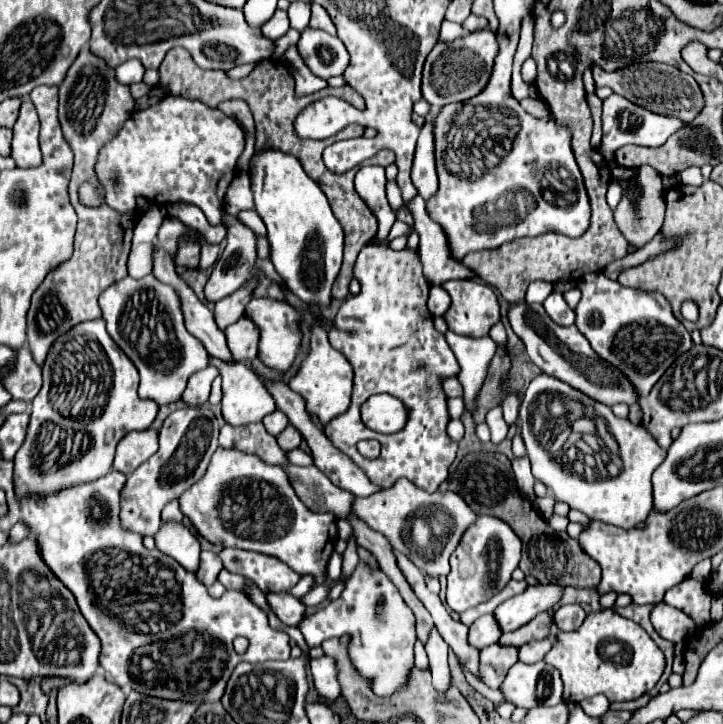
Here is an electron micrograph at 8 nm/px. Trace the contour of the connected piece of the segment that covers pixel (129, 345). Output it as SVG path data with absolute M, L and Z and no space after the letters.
M150 274L140 280L126 276L102 292L100 308L108 334L140 372L138 394L142 398L152 398L160 406L176 402L186 388L186 380L194 374L194 368L206 368L210 364L204 344L184 326L180 296L156 276Z

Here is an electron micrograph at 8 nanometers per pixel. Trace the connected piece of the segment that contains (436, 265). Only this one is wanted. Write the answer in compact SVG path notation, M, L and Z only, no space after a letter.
M418 196L406 206L414 216L414 230L420 234L418 250L424 266L424 276L430 280L430 284L444 284L448 280L468 280L478 276L474 270L466 268L460 260L454 260L446 234L442 232L442 226L438 226L426 214L424 198Z

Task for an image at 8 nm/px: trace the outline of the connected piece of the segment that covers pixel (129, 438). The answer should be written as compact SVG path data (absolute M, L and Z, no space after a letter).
M146 428L140 432L128 432L116 448L114 470L130 474L142 462L146 462L156 450L158 450L158 430Z

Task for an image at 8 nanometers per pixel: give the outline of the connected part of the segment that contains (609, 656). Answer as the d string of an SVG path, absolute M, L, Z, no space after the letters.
M612 608L588 614L580 630L558 632L558 638L544 660L560 670L566 702L582 702L596 694L606 694L610 702L636 700L656 686L666 666L664 652L654 644L646 630L636 622L622 618Z

